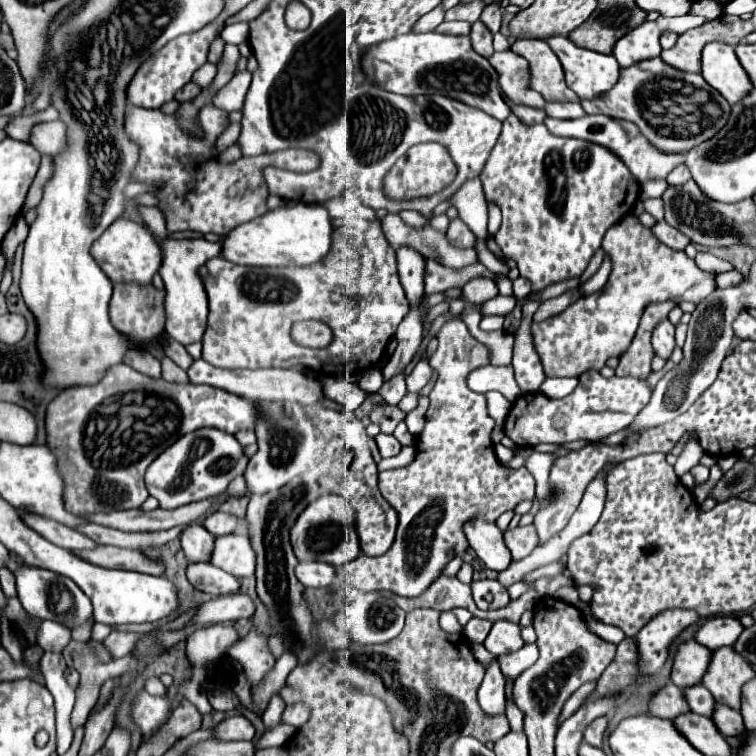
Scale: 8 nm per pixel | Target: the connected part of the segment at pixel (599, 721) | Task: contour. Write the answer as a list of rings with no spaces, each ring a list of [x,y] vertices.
[[[602,716],[602,718],[596,718],[584,732],[584,740],[596,748],[602,748],[602,740],[604,740],[604,732],[606,732],[606,726],[608,726],[608,718]]]

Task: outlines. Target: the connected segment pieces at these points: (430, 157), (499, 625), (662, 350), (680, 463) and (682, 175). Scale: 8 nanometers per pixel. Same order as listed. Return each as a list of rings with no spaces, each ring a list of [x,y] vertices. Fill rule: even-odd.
[[[438,142],[428,144],[416,144],[412,146],[400,160],[392,166],[384,180],[384,190],[392,200],[404,200],[404,198],[418,198],[418,196],[430,196],[446,188],[456,176],[456,164],[452,162],[448,150],[440,146]]]
[[[508,620],[494,622],[488,638],[484,640],[484,646],[490,654],[496,654],[496,656],[520,650],[524,646],[524,640],[520,636],[520,626]]]
[[[664,320],[656,326],[656,330],[652,334],[652,346],[654,346],[656,356],[670,360],[670,354],[672,354],[676,342],[674,342],[674,326],[668,320]]]
[[[688,438],[688,442],[684,444],[684,448],[674,464],[674,470],[676,470],[679,479],[684,472],[688,472],[692,466],[698,464],[702,454],[704,454],[704,450],[700,450],[700,442],[696,442],[696,438]]]
[[[674,168],[674,170],[666,176],[666,180],[668,180],[668,184],[678,186],[678,184],[684,184],[686,180],[690,180],[690,174],[688,174],[686,168]]]

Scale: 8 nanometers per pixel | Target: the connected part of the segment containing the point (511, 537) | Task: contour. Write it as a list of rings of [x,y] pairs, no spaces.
[[[528,524],[528,526],[508,528],[508,530],[504,530],[504,540],[506,540],[506,546],[512,552],[512,560],[520,560],[526,554],[530,554],[534,544],[538,542],[536,526]]]

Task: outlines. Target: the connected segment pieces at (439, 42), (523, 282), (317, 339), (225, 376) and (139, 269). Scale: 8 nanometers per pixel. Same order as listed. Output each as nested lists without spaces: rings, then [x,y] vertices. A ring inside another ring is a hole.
[[[438,32],[404,34],[372,46],[364,54],[362,66],[366,76],[388,92],[404,96],[442,94],[468,106],[476,106],[502,122],[510,116],[510,106],[502,96],[496,70],[484,56],[474,52],[468,36],[450,36]]]
[[[518,276],[518,278],[512,282],[512,286],[514,286],[514,296],[516,296],[516,300],[522,300],[522,298],[526,298],[526,296],[530,294],[530,282],[528,282],[526,278],[522,278],[522,276]]]
[[[300,322],[300,334],[292,334],[292,338],[306,346],[326,346],[332,340],[332,330],[322,322]]]
[[[194,360],[194,364],[188,368],[188,378],[194,384],[208,384],[214,388],[222,388],[226,392],[256,398],[256,400],[292,400],[302,404],[318,404],[322,398],[320,382],[306,378],[300,370],[294,368],[262,368],[262,370],[228,370],[208,364],[206,360]]]
[[[118,218],[112,226],[108,226],[108,230],[92,244],[92,256],[112,282],[152,284],[152,278],[162,266],[162,248],[154,240],[148,226],[128,218]]]

